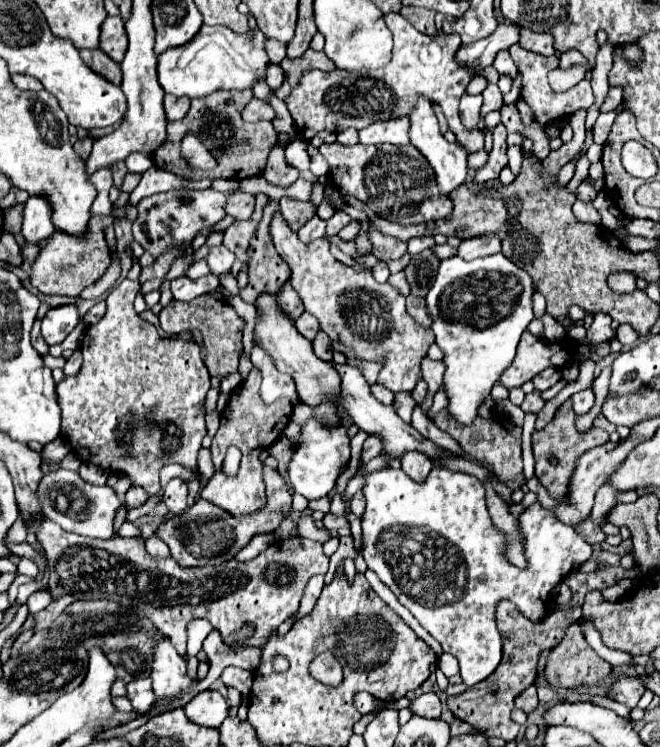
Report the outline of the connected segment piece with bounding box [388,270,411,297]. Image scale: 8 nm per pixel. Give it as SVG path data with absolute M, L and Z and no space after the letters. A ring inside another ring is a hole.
M402 271L398 272L398 276L390 276L388 279L388 282L397 288L400 293L407 297L410 292L410 284L408 283L408 280L406 279L405 273Z

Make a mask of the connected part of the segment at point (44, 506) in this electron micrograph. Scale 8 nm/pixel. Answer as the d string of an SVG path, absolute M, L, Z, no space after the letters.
M56 469L56 471L44 473L38 483L36 497L46 519L56 521L66 531L88 535L88 537L100 537L100 539L114 535L112 519L114 519L116 509L124 505L124 501L120 501L114 489L110 489L108 485L98 487L92 483L86 483L78 475L78 471L68 471L68 469Z

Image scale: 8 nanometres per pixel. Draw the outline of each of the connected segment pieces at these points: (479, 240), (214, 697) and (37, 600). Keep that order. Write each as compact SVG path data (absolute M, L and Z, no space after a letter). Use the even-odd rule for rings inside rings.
M496 235L474 237L474 239L468 239L468 241L462 241L462 245L458 247L458 255L466 261L496 255L496 253L500 253L500 239Z
M202 691L184 705L190 721L204 721L204 727L220 727L228 717L228 703L218 691Z
M42 589L42 591L36 591L36 593L32 593L30 597L28 597L28 601L26 601L26 605L28 605L28 609L34 613L34 611L42 611L42 609L46 609L48 605L50 605L50 591L48 589Z

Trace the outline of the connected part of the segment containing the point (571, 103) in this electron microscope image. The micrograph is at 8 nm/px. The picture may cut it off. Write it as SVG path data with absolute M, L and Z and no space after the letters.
M512 45L510 47L510 55L512 55L514 63L518 65L518 71L522 73L522 97L530 105L534 121L538 121L540 125L548 125L548 123L552 123L556 119L564 119L564 117L572 115L574 111L578 111L578 109L588 109L594 103L594 95L592 95L588 79L582 79L578 85L574 85L572 89L568 89L564 93L556 93L556 91L550 89L550 85L548 85L548 73L554 67L560 65L560 59L556 55L542 57L538 53L530 53L530 51L522 49L520 45Z

